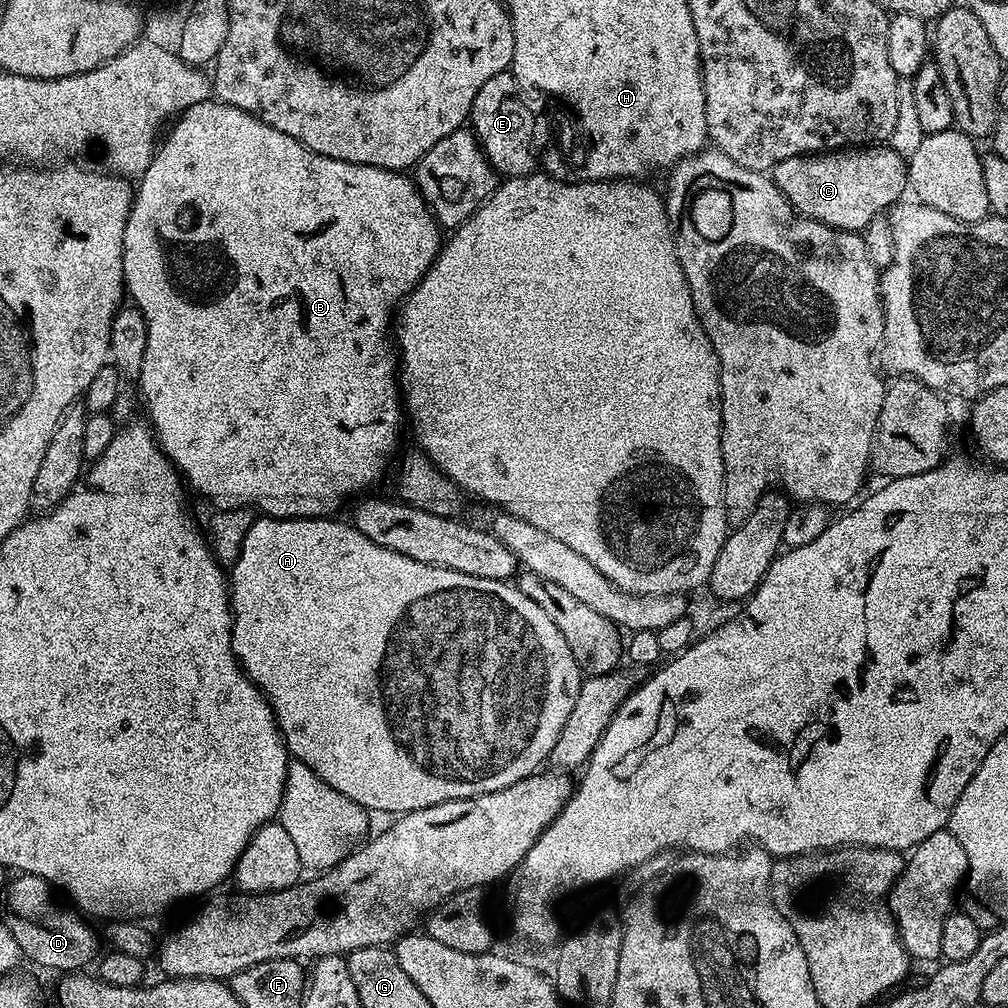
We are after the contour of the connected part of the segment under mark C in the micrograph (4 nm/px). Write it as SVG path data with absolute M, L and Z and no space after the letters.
M860 146L855 150L829 150L823 154L786 158L772 167L770 178L801 216L832 228L859 233L870 221L887 213L903 197L900 195L908 188L908 166L905 157L899 156L891 146Z

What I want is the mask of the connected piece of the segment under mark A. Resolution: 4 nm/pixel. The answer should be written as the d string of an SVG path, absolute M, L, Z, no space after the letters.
M256 518L242 542L241 553L238 554L236 564L231 565L230 568L230 603L232 605L232 649L246 675L268 699L268 705L272 707L272 713L276 716L276 724L280 728L280 735L284 737L284 746L288 749L291 759L304 762L306 766L312 768L314 774L322 782L329 784L339 794L352 799L358 806L367 809L372 814L375 812L403 814L429 808L447 800L465 800L471 796L490 794L494 790L514 786L514 782L533 775L547 761L558 742L558 734L562 734L562 726L566 726L566 718L570 718L570 710L574 710L574 698L578 698L582 673L578 662L574 662L574 654L570 654L570 646L566 646L566 638L562 638L562 630L558 630L558 626L550 622L548 615L531 598L526 598L526 594L522 594L515 583L490 578L474 578L458 570L446 570L435 568L433 564L426 562L414 562L414 558L406 558L406 554L398 554L394 550L386 550L386 546L378 546L378 542L370 542L366 534L359 532L351 523L343 524L340 518L315 520Z

